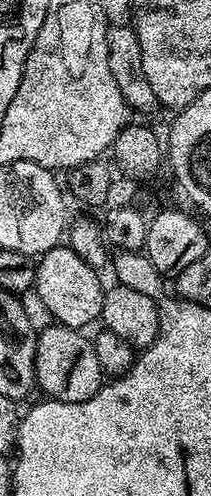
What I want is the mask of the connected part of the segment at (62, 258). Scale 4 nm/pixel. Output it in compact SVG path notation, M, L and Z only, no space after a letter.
M67 245L53 247L36 260L35 292L41 298L43 306L49 310L50 320L62 327L85 329L88 323L97 323L101 318L103 297L105 292L99 285L99 277L95 277L95 269L79 257Z

